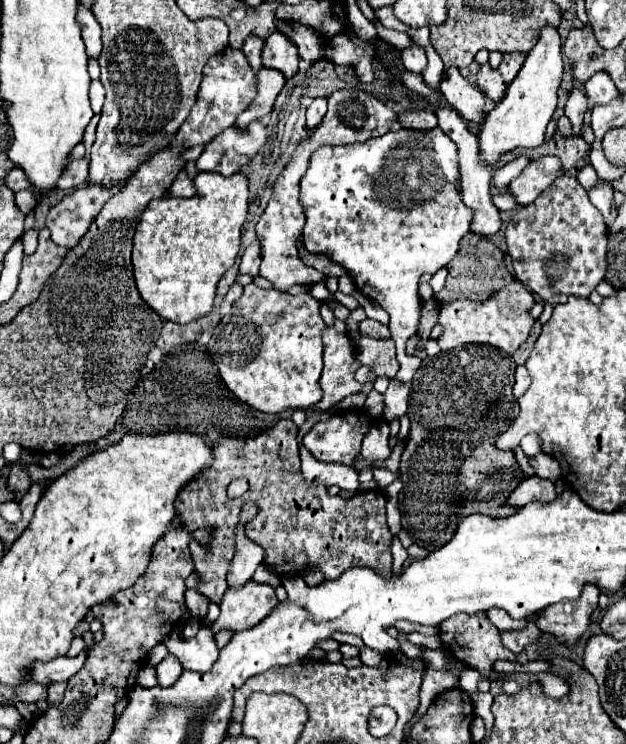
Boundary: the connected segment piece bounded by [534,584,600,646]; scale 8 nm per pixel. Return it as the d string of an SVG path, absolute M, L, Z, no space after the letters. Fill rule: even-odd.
M586 584L580 598L576 602L560 602L560 606L548 606L540 612L540 616L534 620L534 624L558 636L564 644L574 644L588 628L590 614L598 606L598 588L592 584Z

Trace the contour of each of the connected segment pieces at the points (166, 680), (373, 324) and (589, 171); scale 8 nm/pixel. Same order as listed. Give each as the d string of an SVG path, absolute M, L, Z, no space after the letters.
M168 656L164 658L158 666L156 666L156 676L158 676L158 684L160 686L172 686L172 682L176 682L176 678L182 672L182 664L178 662L176 656Z
M366 318L366 320L360 322L360 334L362 336L370 336L370 338L388 338L390 332L388 332L388 326Z
M588 164L588 166L584 166L584 168L578 172L578 182L580 182L586 190L592 190L592 188L600 182L600 178L598 178L596 170Z

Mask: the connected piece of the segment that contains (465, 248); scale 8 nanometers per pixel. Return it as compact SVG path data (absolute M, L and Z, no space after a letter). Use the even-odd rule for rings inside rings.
M468 232L464 236L464 242L460 242L460 250L456 252L456 258L446 266L448 268L448 278L444 288L436 294L438 302L452 302L452 300L490 300L492 294L502 290L506 284L514 282L514 276L508 272L500 248L488 238L480 236L474 232Z

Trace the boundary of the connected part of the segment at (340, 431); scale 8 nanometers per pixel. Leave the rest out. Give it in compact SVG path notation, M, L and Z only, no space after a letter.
M364 410L334 414L328 422L316 424L304 436L302 444L320 462L340 462L352 466L370 422L372 418Z

